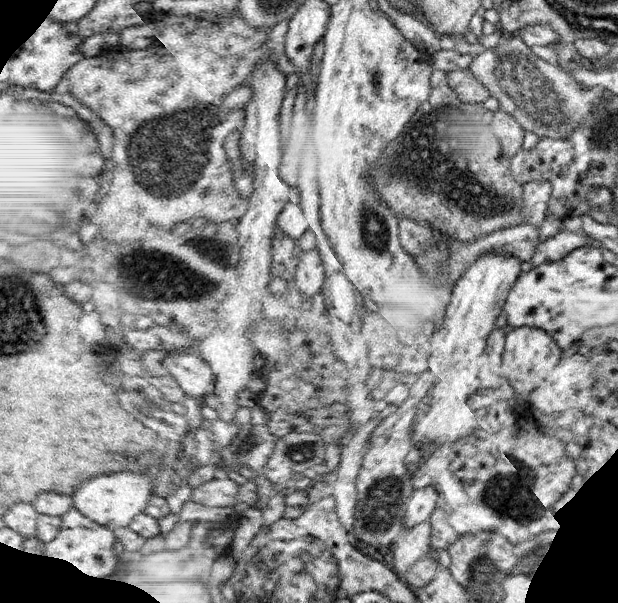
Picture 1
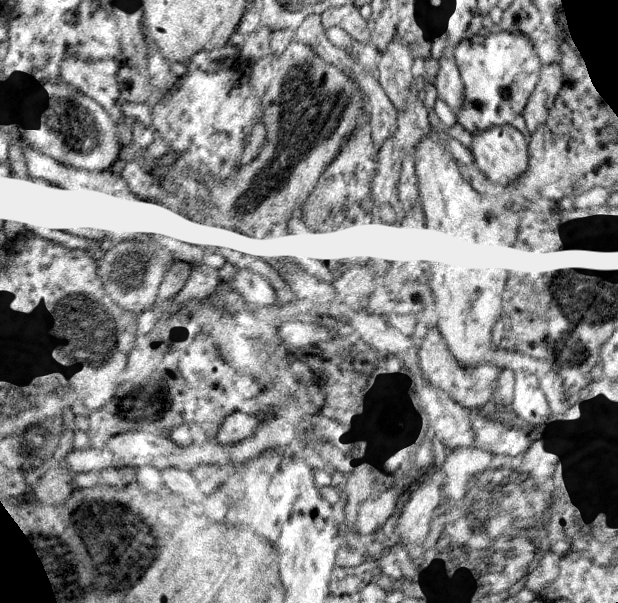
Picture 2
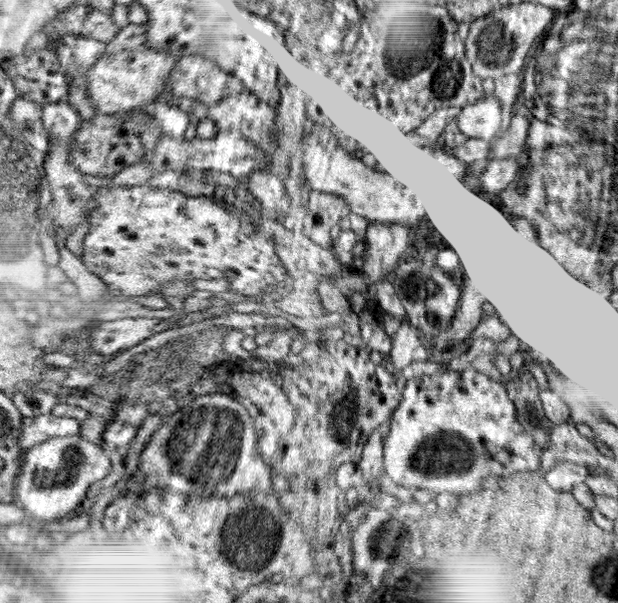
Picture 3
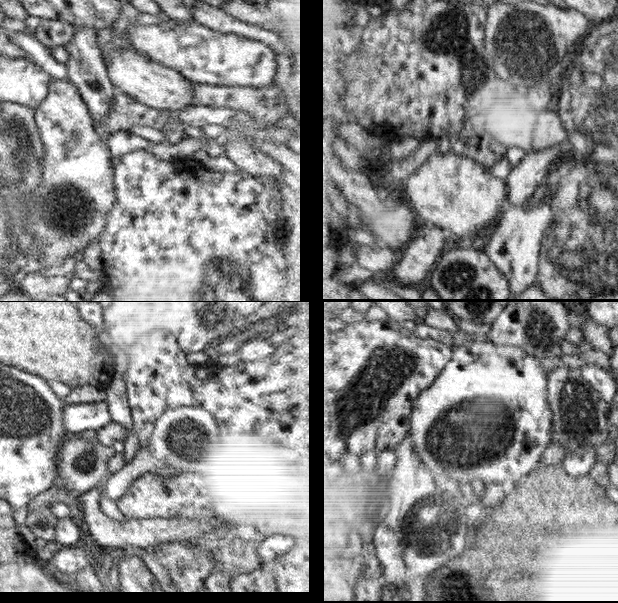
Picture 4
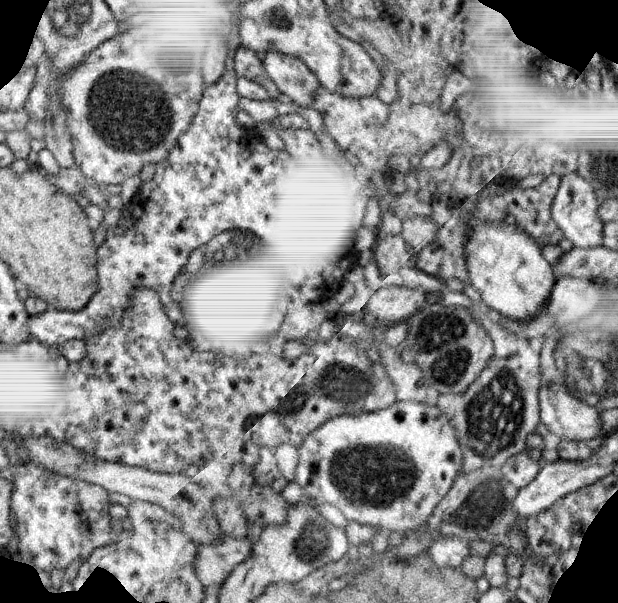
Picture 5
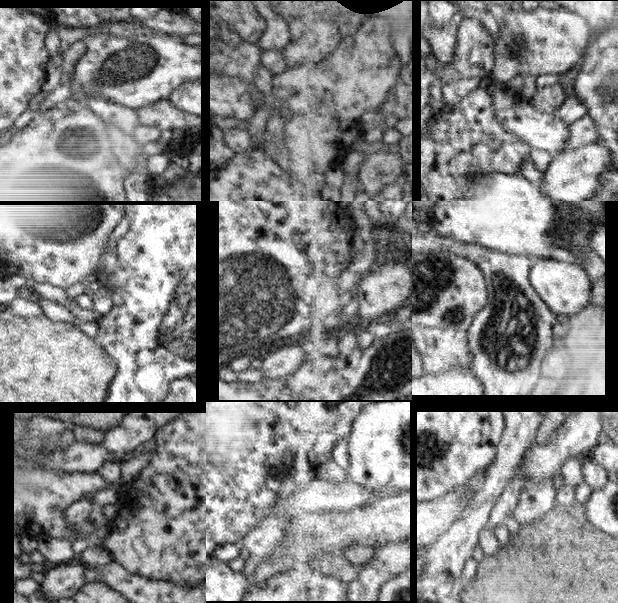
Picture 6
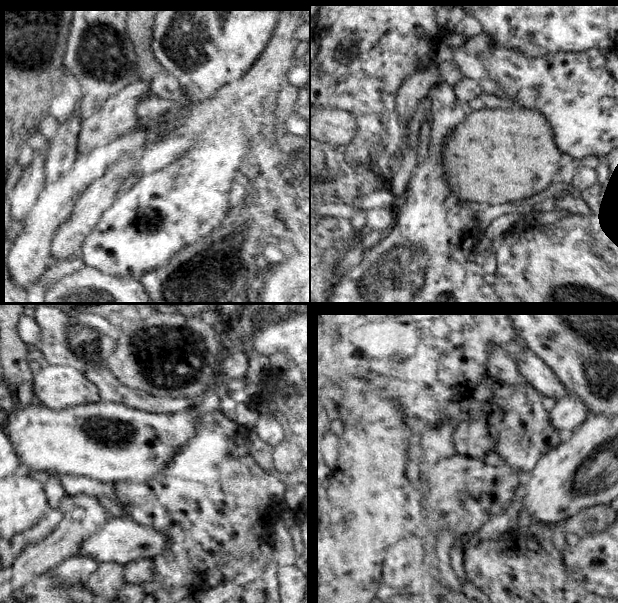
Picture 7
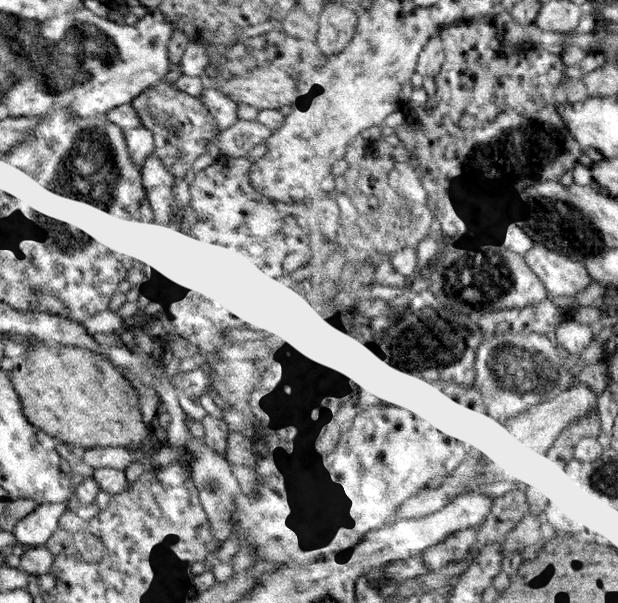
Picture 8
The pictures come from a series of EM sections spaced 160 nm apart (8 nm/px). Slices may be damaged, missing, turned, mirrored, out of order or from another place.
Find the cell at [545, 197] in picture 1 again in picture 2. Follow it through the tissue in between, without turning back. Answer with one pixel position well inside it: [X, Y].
[394, 72]

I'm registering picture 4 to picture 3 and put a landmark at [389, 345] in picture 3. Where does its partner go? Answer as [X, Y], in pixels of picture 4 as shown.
[430, 321]

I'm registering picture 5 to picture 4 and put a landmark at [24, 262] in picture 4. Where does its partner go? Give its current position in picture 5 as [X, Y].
[66, 138]

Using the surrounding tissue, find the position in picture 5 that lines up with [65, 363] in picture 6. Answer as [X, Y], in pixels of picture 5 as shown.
[64, 258]

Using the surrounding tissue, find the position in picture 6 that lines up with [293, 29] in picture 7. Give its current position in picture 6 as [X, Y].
[227, 583]

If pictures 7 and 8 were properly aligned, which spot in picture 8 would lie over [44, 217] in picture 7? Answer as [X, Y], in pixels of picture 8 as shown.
[495, 501]

